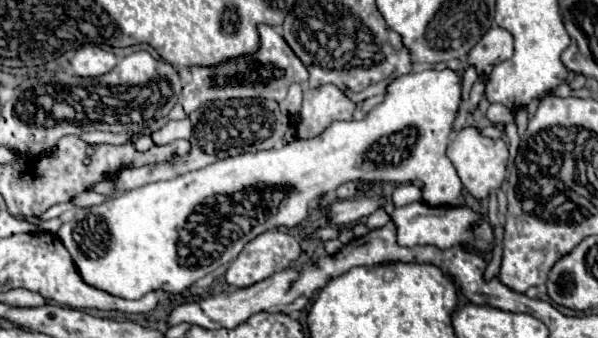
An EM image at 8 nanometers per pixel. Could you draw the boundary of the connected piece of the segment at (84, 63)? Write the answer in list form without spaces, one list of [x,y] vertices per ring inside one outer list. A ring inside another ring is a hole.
[[[83,46],[73,56],[71,66],[77,76],[101,76],[107,74],[117,62],[119,58],[113,52],[107,52],[99,46]]]

